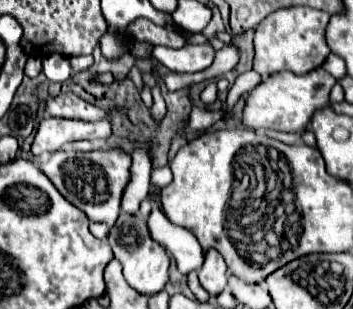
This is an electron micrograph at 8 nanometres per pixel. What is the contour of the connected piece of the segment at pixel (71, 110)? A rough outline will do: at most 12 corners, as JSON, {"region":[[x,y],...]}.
{"region":[[66,92],[48,100],[46,116],[100,120],[104,110]]}

